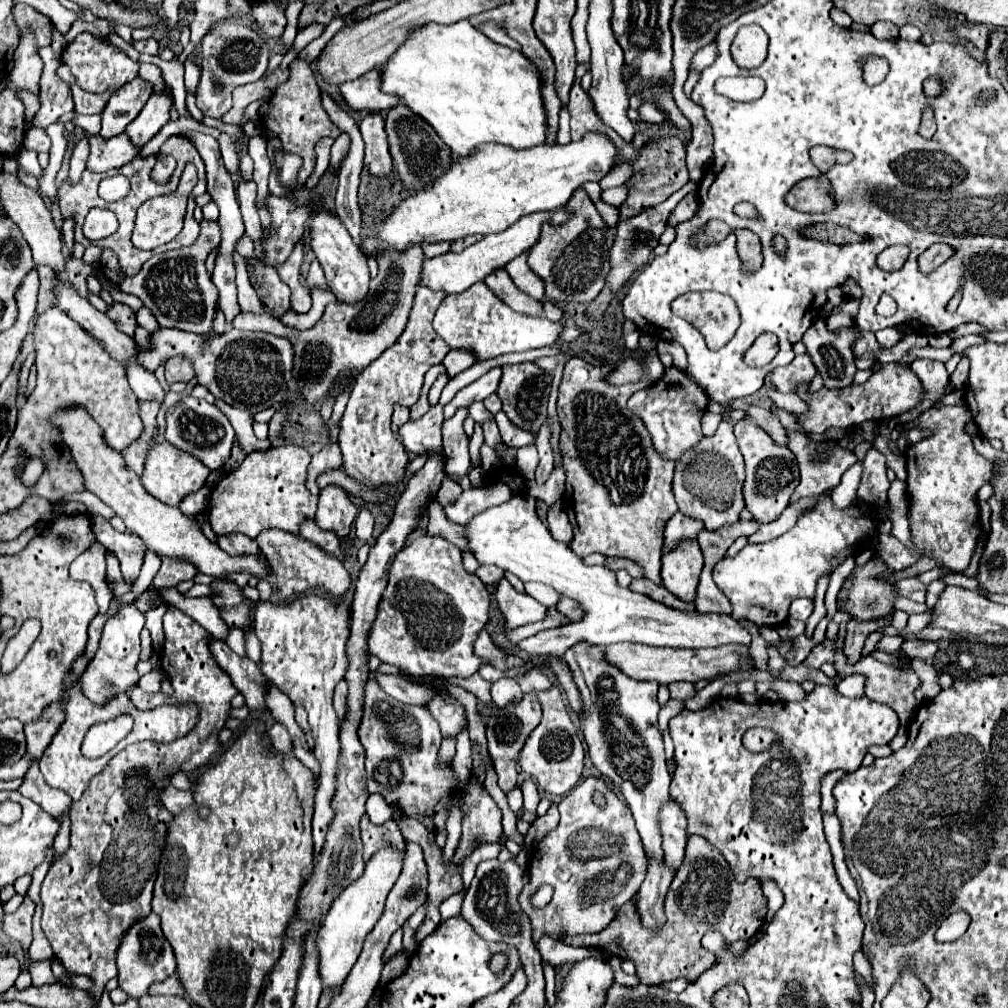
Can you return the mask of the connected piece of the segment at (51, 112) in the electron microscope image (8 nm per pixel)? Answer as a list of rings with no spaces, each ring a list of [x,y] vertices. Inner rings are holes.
[[[50,46],[40,47],[38,55],[44,61],[44,75],[40,81],[40,99],[42,107],[32,119],[32,127],[48,127],[56,123],[56,119],[64,113],[70,113],[74,109],[70,85],[64,83],[58,75],[56,69],[62,63],[60,55],[54,53]]]

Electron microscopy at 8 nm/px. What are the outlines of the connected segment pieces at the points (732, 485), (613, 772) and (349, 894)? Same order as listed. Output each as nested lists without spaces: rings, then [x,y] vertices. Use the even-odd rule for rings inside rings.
[[[726,419],[712,437],[704,437],[698,447],[684,453],[676,465],[672,489],[680,513],[692,519],[702,519],[708,531],[716,531],[718,527],[734,523],[734,519],[738,519],[740,511],[744,509],[742,483],[744,461],[732,433],[732,423]]]
[[[580,641],[564,653],[564,661],[574,672],[574,681],[584,703],[582,729],[588,743],[588,755],[602,777],[616,783],[616,787],[620,787],[624,793],[624,799],[636,819],[636,829],[642,837],[648,863],[662,861],[664,851],[662,833],[658,827],[658,811],[662,809],[662,803],[670,799],[670,773],[666,769],[664,743],[656,723],[660,709],[656,701],[658,683],[626,677],[622,671],[618,671],[618,667],[610,667],[610,663],[606,663],[605,651],[606,647]],[[612,719],[626,719],[636,735],[622,735],[622,729],[616,729]]]
[[[394,845],[380,847],[372,859],[366,861],[364,873],[350,883],[350,887],[344,887],[344,891],[334,899],[324,925],[320,929],[322,935],[318,935],[318,953],[320,953],[320,975],[324,979],[324,987],[334,987],[344,983],[348,977],[352,965],[356,963],[362,943],[384,913],[386,897],[396,883],[400,871],[402,871],[402,857],[406,857],[404,849],[398,849]]]

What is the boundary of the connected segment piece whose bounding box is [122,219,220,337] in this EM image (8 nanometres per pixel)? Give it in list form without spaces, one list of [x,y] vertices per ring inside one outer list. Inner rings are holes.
[[[206,219],[200,223],[200,227],[202,227],[200,235],[190,247],[180,247],[174,251],[154,255],[148,263],[144,263],[138,275],[126,277],[122,281],[122,291],[136,295],[152,311],[152,315],[162,327],[192,331],[206,337],[212,331],[218,289],[210,281],[210,275],[206,273],[204,261],[212,247],[220,243],[220,227],[216,221]]]

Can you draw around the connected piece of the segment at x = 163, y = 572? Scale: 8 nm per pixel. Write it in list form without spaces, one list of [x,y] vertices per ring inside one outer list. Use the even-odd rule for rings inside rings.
[[[164,557],[162,559],[162,567],[158,569],[158,573],[154,575],[154,587],[176,587],[180,581],[192,579],[196,575],[196,567],[178,559],[170,559]]]

